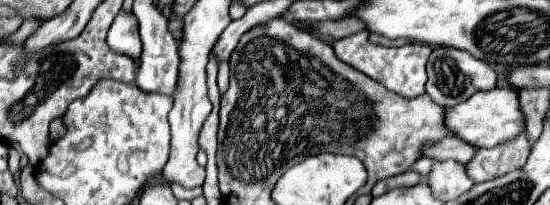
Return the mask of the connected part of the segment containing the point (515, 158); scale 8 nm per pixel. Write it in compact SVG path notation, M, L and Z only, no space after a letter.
M524 132L522 136L518 136L508 144L500 144L492 150L478 150L474 160L468 162L466 168L472 180L486 182L504 176L516 168L522 168L526 164L528 154L530 154L530 144Z

